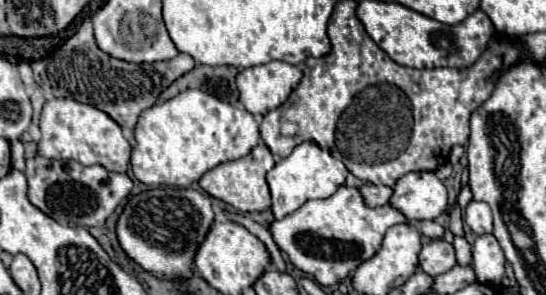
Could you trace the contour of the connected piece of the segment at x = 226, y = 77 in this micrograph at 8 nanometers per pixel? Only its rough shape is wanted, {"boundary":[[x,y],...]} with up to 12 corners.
{"boundary":[[196,66],[160,94],[166,102],[186,88],[200,88],[236,104],[234,66]]}

